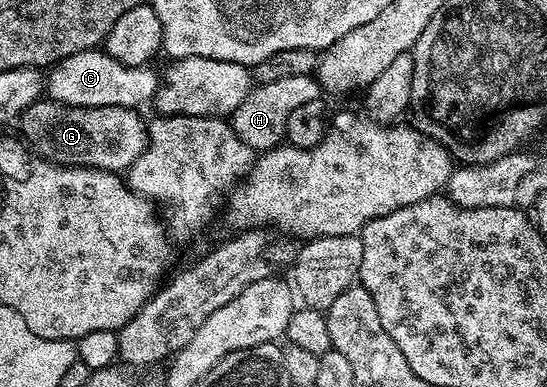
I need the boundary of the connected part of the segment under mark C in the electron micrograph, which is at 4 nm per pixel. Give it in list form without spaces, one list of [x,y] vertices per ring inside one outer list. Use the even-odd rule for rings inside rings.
[[[104,48],[79,51],[58,61],[47,73],[48,100],[70,107],[127,107],[137,109],[157,96],[159,73],[149,65],[127,67]]]

